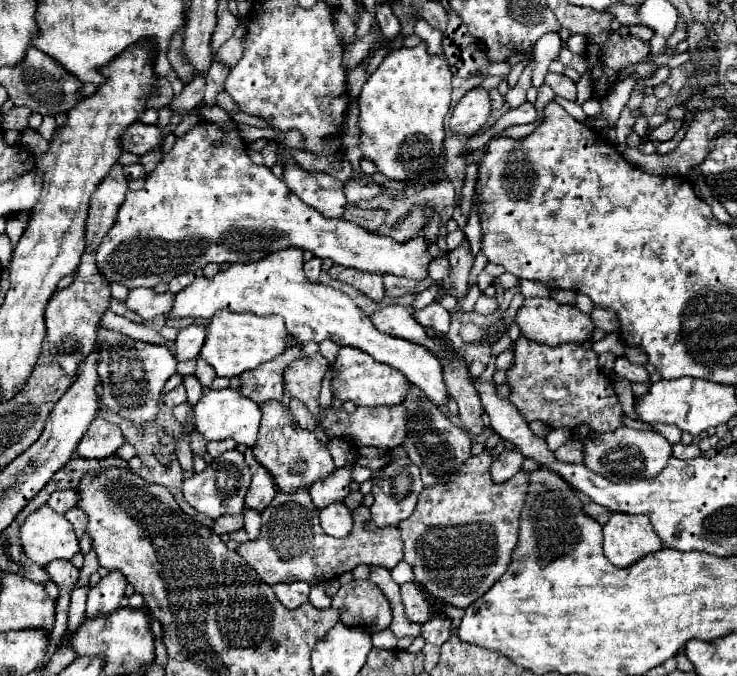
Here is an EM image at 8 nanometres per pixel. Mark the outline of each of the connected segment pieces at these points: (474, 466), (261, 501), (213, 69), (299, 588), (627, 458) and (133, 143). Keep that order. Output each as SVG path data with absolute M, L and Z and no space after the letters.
M484 450L478 456L472 456L464 468L460 468L450 488L444 484L426 486L418 498L414 514L400 524L402 540L404 540L404 560L414 570L414 582L436 596L438 600L452 604L456 608L468 608L474 600L486 594L494 582L508 570L512 560L512 552L518 544L520 530L520 510L526 500L530 478L524 472L518 472L504 484L494 484L490 478L492 450Z
M250 448L244 452L244 456L246 456L248 464L252 464L252 484L250 484L244 508L262 512L276 496L276 488L272 488L272 480L268 480L268 472L264 472L264 468L260 468L260 464L256 464Z
M220 60L212 62L208 76L206 76L206 94L204 94L206 104L214 104L216 94L224 90L224 80L226 80L228 72L230 72L230 68L226 64L222 64Z
M292 582L292 584L274 584L272 586L276 598L286 606L286 608L298 608L300 604L308 602L308 592L310 584L306 582Z
M628 426L616 432L606 432L600 436L590 436L584 444L584 466L612 482L626 480L650 480L656 478L672 456L672 446L666 438L652 430L634 430Z
M140 120L130 124L126 132L120 136L120 148L132 154L146 154L156 148L162 140L162 130L158 126L146 126Z

